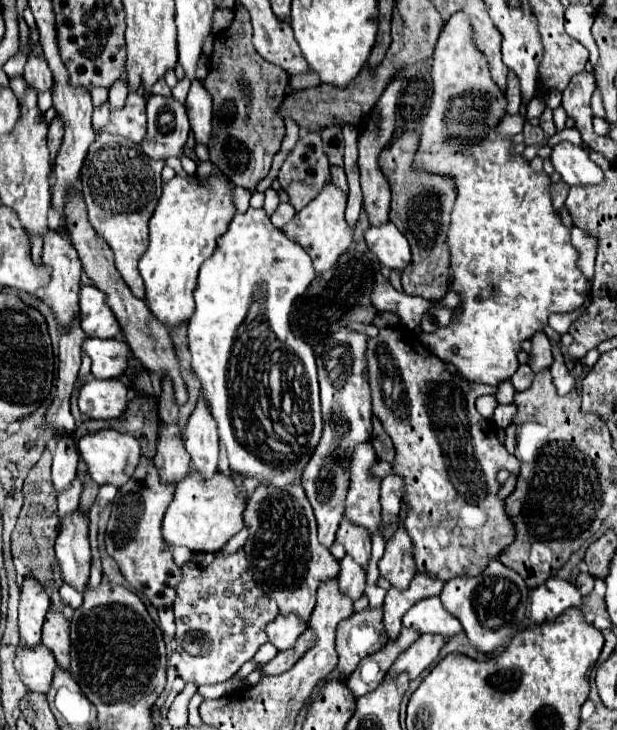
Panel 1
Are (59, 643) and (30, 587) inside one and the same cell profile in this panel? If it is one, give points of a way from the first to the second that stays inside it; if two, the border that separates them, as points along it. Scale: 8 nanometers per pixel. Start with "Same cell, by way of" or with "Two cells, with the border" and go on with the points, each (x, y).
Two cells, with the border (41, 643), (41, 635), (43, 625), (46, 619), (46, 614), (48, 613), (48, 610), (51, 607)

